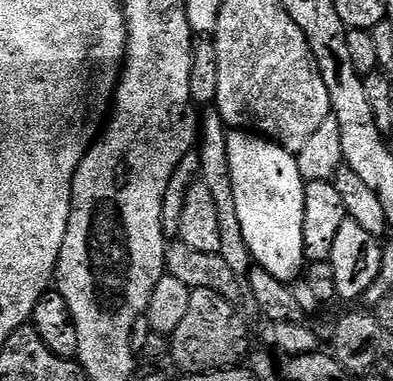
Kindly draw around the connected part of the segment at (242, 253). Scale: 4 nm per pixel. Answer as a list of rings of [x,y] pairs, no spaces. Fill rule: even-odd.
[[[208,112],[198,125],[200,177],[202,184],[210,187],[210,195],[214,195],[214,207],[218,207],[218,232],[222,234],[222,247],[219,255],[222,259],[226,259],[230,271],[234,271],[238,280],[244,283],[247,282],[248,272],[254,268],[254,262],[250,247],[246,247],[246,235],[242,235],[242,223],[238,223],[238,206],[234,204],[234,179],[230,175],[230,159],[228,158],[230,129],[220,118],[219,113]]]

